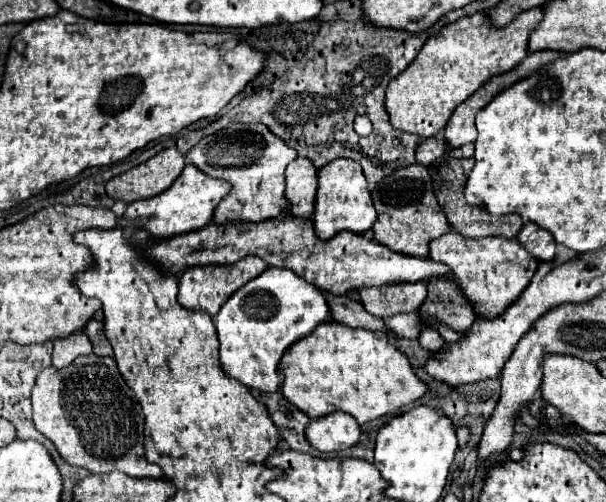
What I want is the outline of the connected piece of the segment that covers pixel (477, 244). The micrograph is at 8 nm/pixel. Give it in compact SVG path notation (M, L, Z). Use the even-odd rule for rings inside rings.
M450 230L448 234L430 242L430 258L444 262L452 268L462 292L474 304L478 316L484 318L496 318L498 314L502 314L506 306L522 294L522 290L528 286L530 278L538 268L534 256L530 256L516 238L466 238L456 230Z

